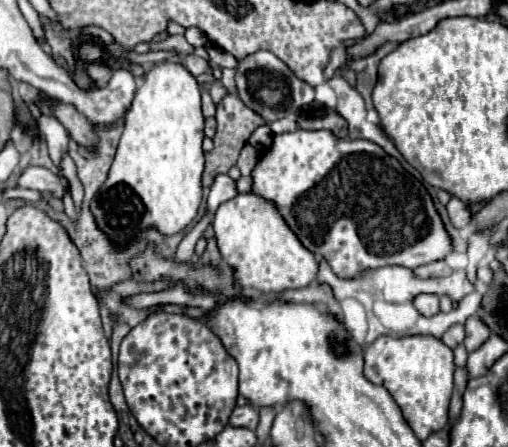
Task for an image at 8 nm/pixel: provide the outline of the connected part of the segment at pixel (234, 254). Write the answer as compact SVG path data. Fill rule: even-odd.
M238 194L220 204L214 214L214 234L222 262L234 268L236 282L244 290L260 290L264 294L278 294L290 288L304 288L318 276L318 262L314 254L302 246L298 236L284 222L276 204L254 194Z

